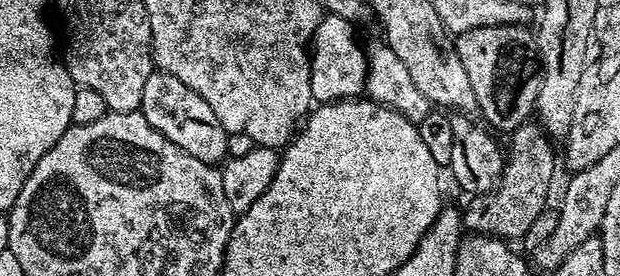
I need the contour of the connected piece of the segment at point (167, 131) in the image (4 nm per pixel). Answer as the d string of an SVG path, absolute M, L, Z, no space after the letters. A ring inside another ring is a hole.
M152 71L149 82L145 82L145 90L141 94L141 111L144 118L162 136L169 138L185 154L193 154L193 158L201 158L201 162L218 165L228 159L227 137L229 133L217 122L217 114L209 107L209 102L201 98L189 88L181 78L173 78L173 74Z

